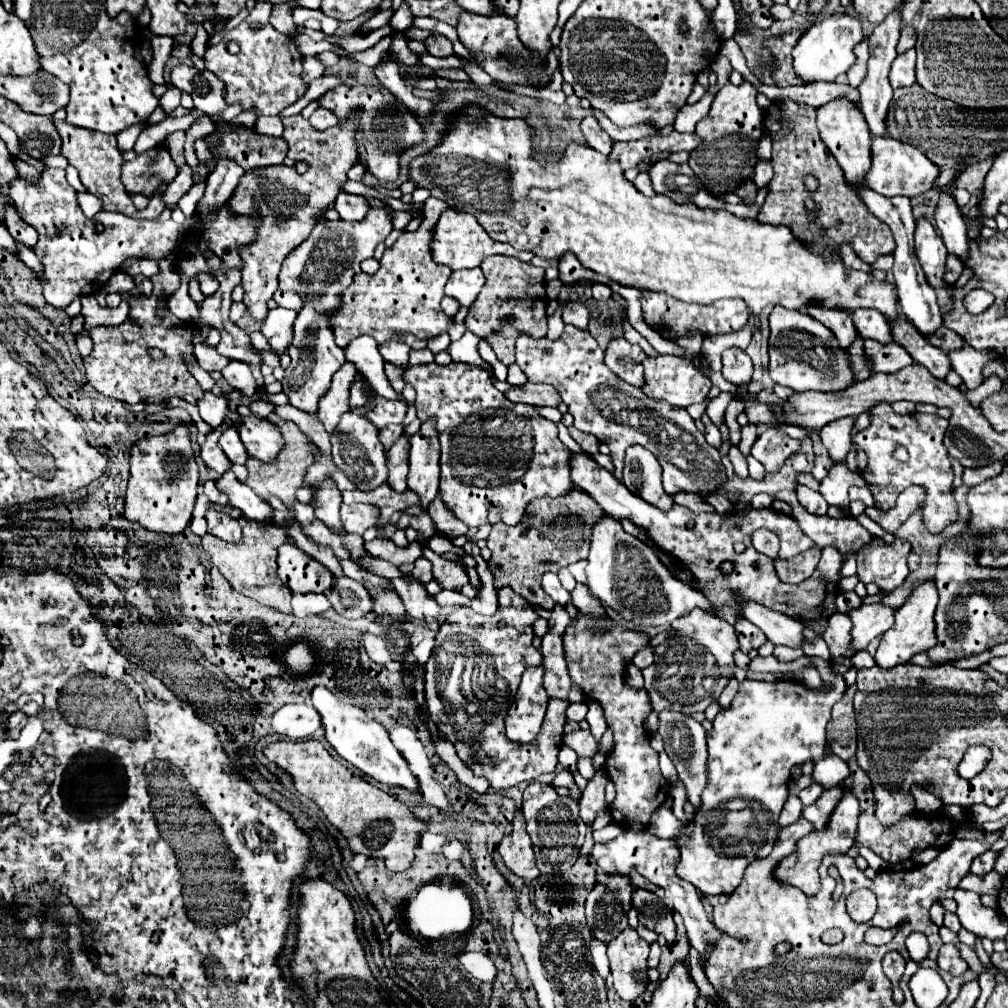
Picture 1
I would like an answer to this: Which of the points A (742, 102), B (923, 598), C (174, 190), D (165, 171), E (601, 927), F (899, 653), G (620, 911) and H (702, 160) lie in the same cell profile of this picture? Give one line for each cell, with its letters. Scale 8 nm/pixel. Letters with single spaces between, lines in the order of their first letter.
A H
B F
C
D
E G

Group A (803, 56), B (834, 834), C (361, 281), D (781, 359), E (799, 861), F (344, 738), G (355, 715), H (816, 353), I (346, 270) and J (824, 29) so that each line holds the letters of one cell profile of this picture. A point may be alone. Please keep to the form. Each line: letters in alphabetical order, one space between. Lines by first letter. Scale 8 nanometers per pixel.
A J
B E
C
D H
F G
I

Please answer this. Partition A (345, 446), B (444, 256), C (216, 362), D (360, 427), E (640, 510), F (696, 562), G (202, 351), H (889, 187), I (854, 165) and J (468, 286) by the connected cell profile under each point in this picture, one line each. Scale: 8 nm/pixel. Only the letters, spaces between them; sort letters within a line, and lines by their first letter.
A D
B
C G
E F
H
I
J

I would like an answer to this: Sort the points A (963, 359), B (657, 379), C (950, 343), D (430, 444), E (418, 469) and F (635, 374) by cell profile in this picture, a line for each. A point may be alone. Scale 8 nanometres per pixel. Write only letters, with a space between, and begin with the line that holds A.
A
B
C
D E
F

